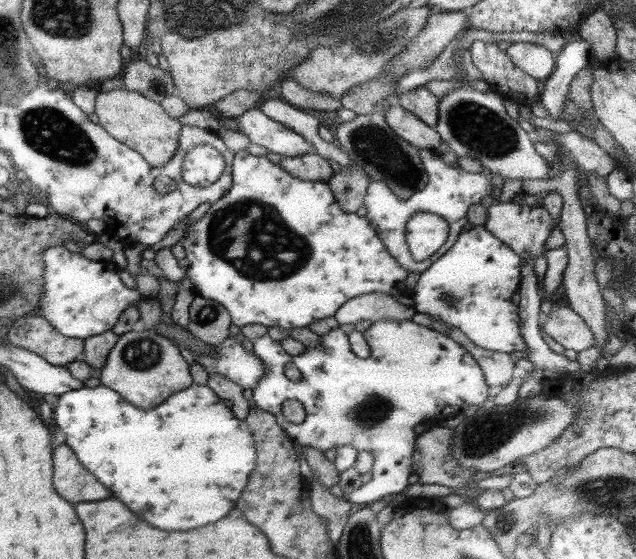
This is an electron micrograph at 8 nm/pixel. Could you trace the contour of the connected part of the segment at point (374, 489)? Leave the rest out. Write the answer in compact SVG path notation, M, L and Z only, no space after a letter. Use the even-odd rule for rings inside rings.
M411 319L403 320L377 320L371 327L363 332L369 347L371 357L359 359L351 350L349 338L340 327L331 328L325 332L317 346L305 348L303 353L296 356L289 355L280 342L269 337L268 334L253 338L251 349L263 360L265 375L253 389L253 399L258 409L274 416L279 428L299 445L299 447L313 447L317 451L329 451L352 445L357 451L369 451L374 457L371 480L362 484L360 488L345 493L345 499L353 506L368 506L379 501L385 495L402 493L409 484L409 477L413 474L413 453L417 435L415 427L422 422L433 419L445 418L455 411L462 411L468 406L488 405L488 385L479 364L474 357L464 348L455 343L451 337L443 333L427 329L425 325L413 323ZM287 363L294 363L301 373L301 380L291 381L285 376ZM295 399L303 404L307 416L300 425L287 421L282 415L283 401Z

